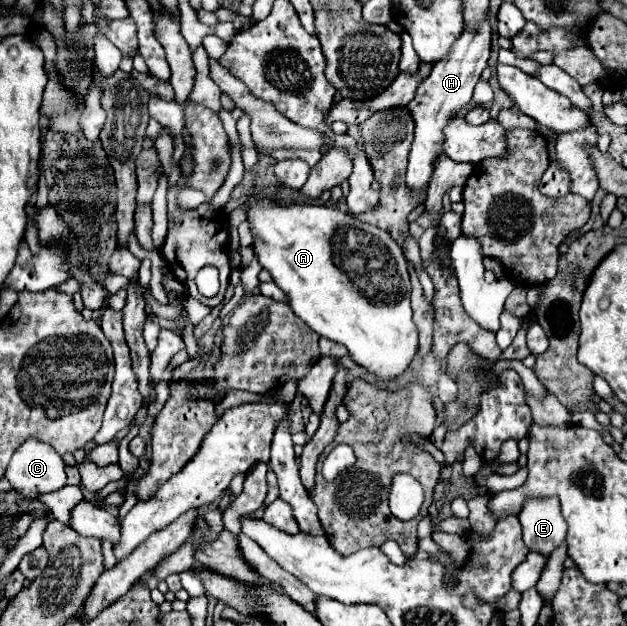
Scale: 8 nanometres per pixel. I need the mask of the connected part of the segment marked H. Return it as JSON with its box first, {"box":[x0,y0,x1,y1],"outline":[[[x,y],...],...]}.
{"box":[407,16,493,192],"outline":[[[485,16],[479,24],[465,28],[463,34],[453,44],[453,48],[449,50],[449,54],[441,58],[437,66],[433,66],[429,78],[419,84],[415,98],[407,106],[415,120],[415,140],[409,154],[407,184],[415,192],[421,192],[427,188],[433,172],[433,160],[439,154],[443,154],[445,124],[449,124],[451,116],[455,116],[461,110],[461,106],[465,106],[473,96],[473,88],[479,82],[481,72],[487,66],[487,60],[491,54],[491,34],[493,34],[493,28],[489,22],[489,16]]]}

